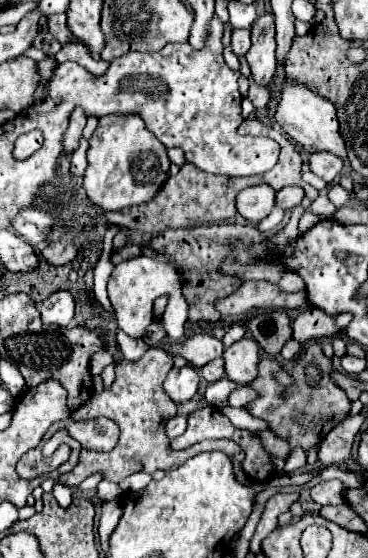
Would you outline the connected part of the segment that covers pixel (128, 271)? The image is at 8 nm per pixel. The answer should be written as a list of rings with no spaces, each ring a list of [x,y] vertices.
[[[138,256],[134,260],[120,262],[118,266],[114,266],[108,278],[108,298],[110,304],[114,306],[118,328],[124,330],[130,338],[142,338],[150,324],[152,302],[158,296],[168,296],[168,306],[164,312],[164,328],[172,340],[180,340],[184,336],[184,324],[188,320],[188,304],[182,296],[182,286],[184,286],[182,274],[178,272],[176,266],[168,262],[160,262],[148,256]]]

